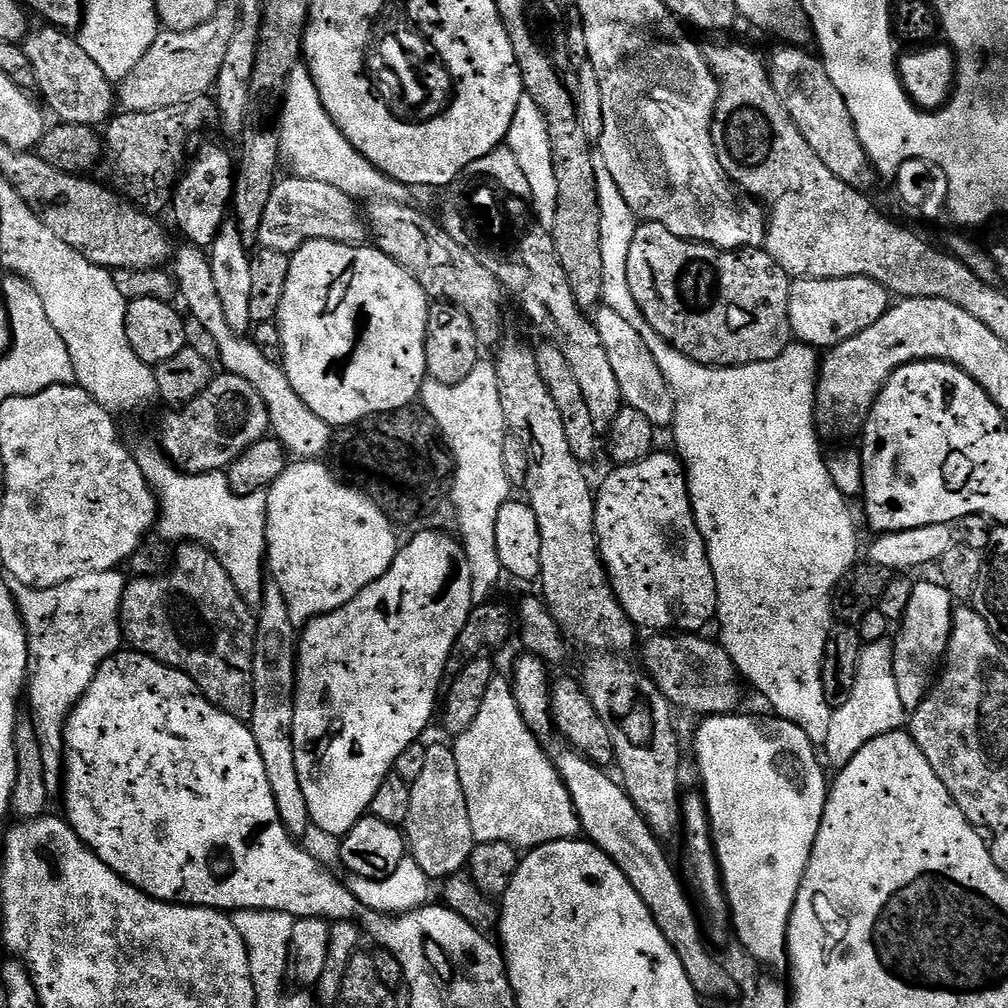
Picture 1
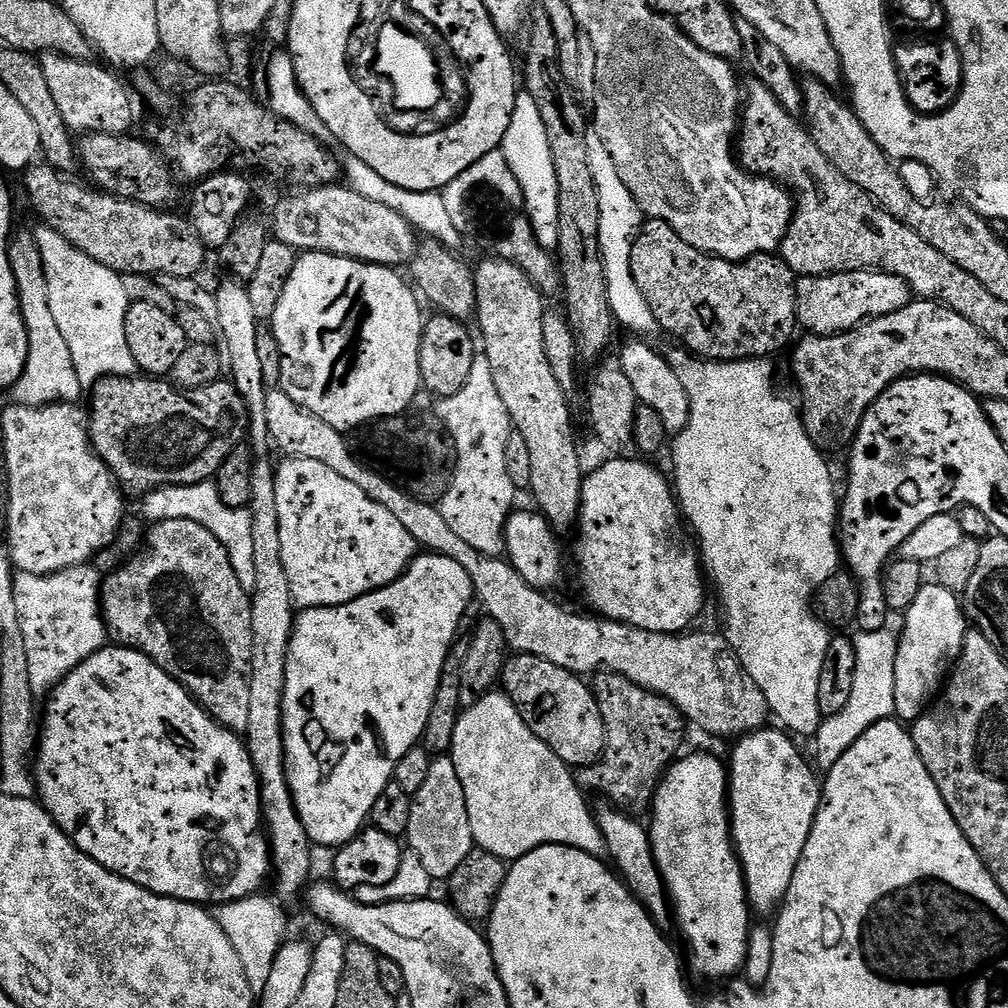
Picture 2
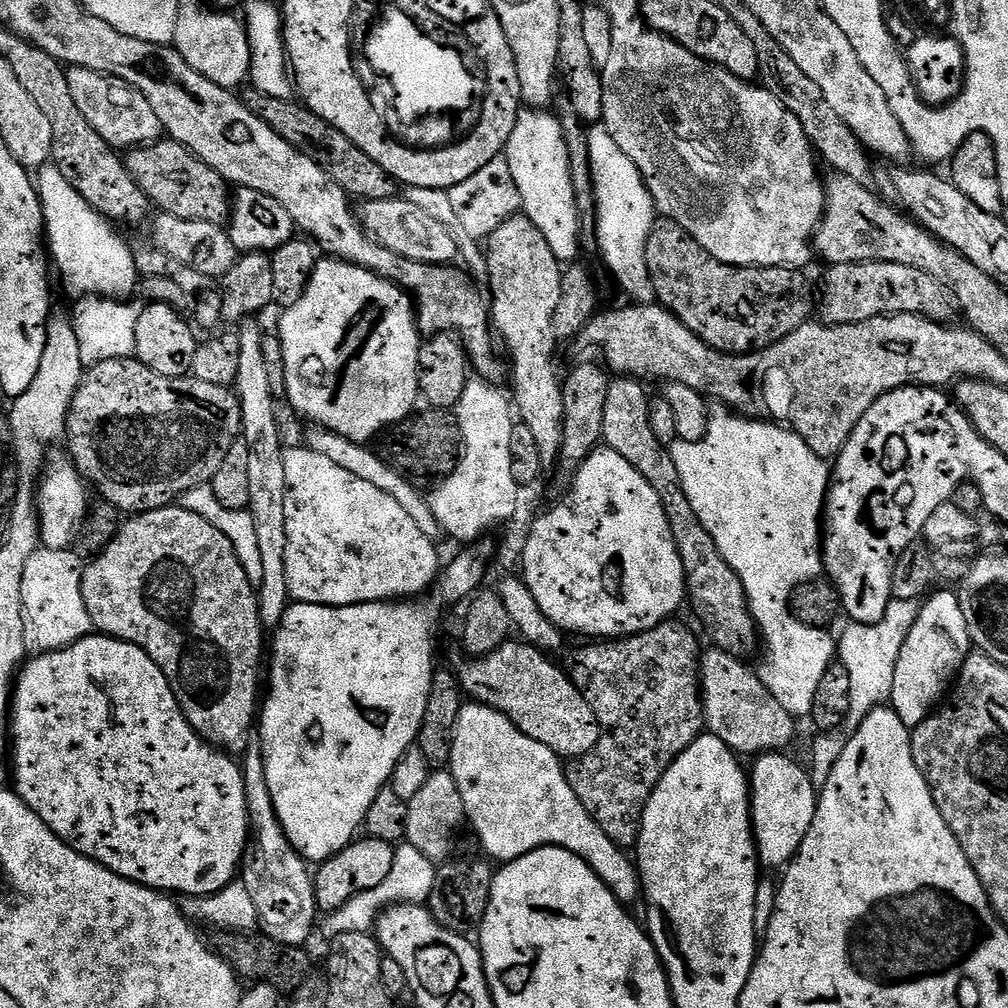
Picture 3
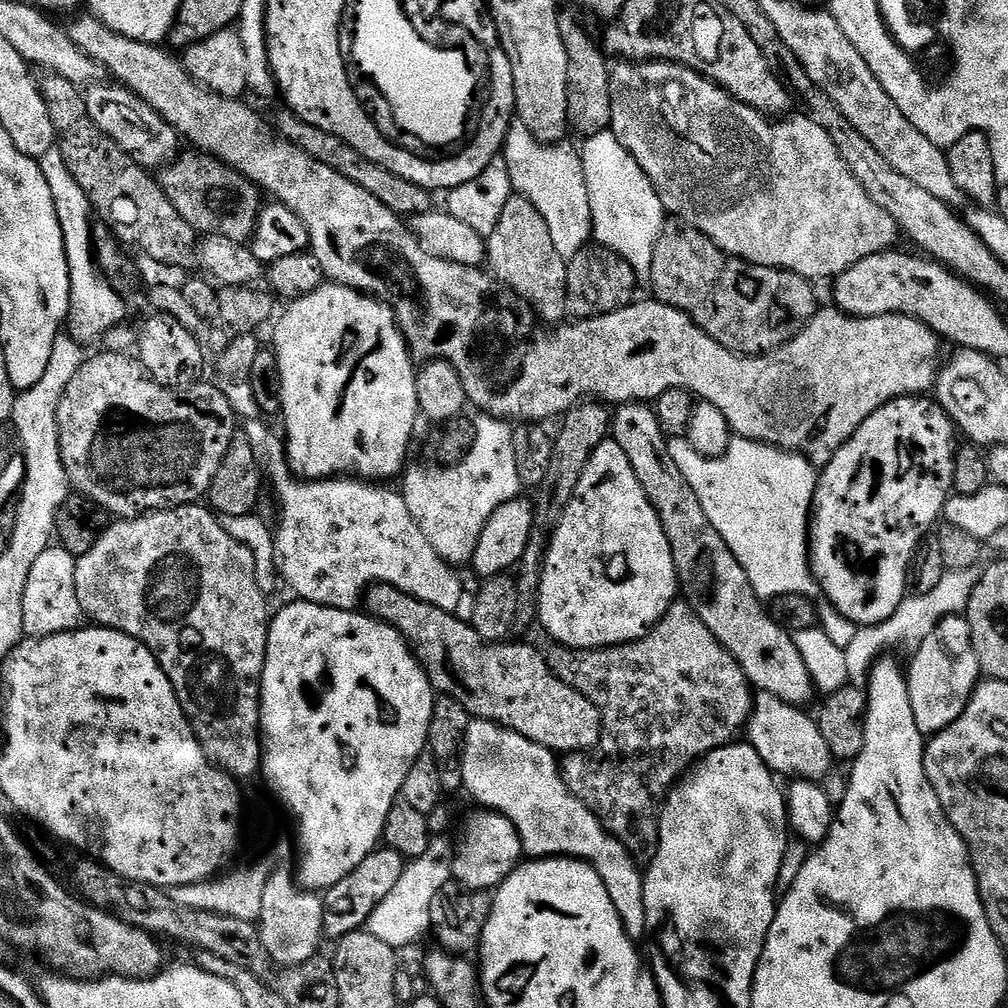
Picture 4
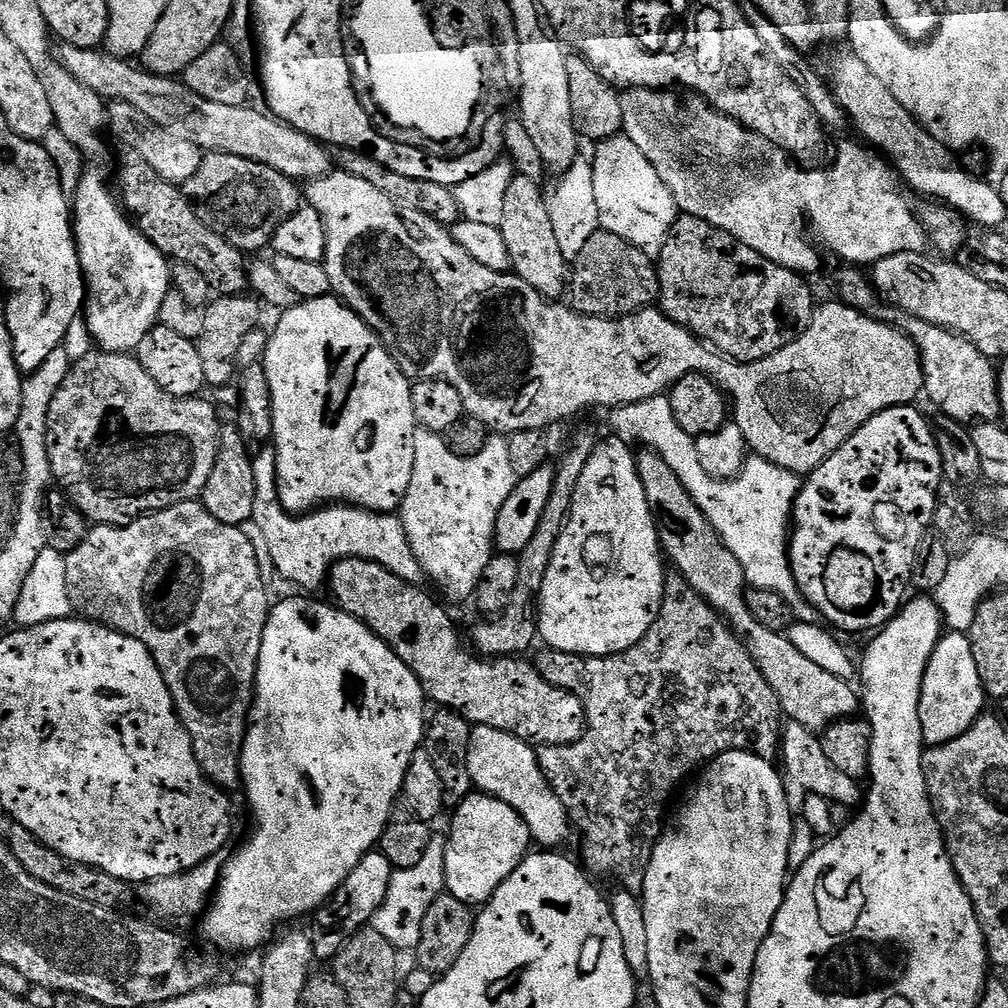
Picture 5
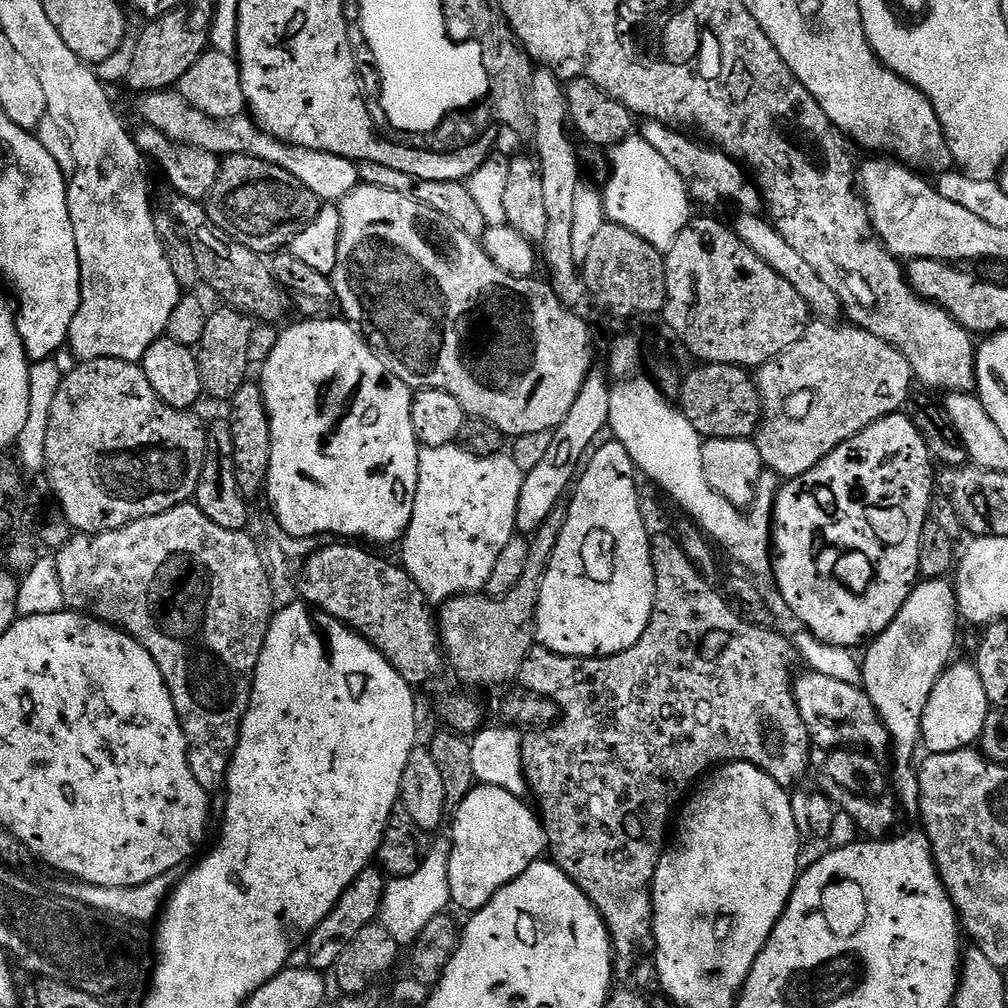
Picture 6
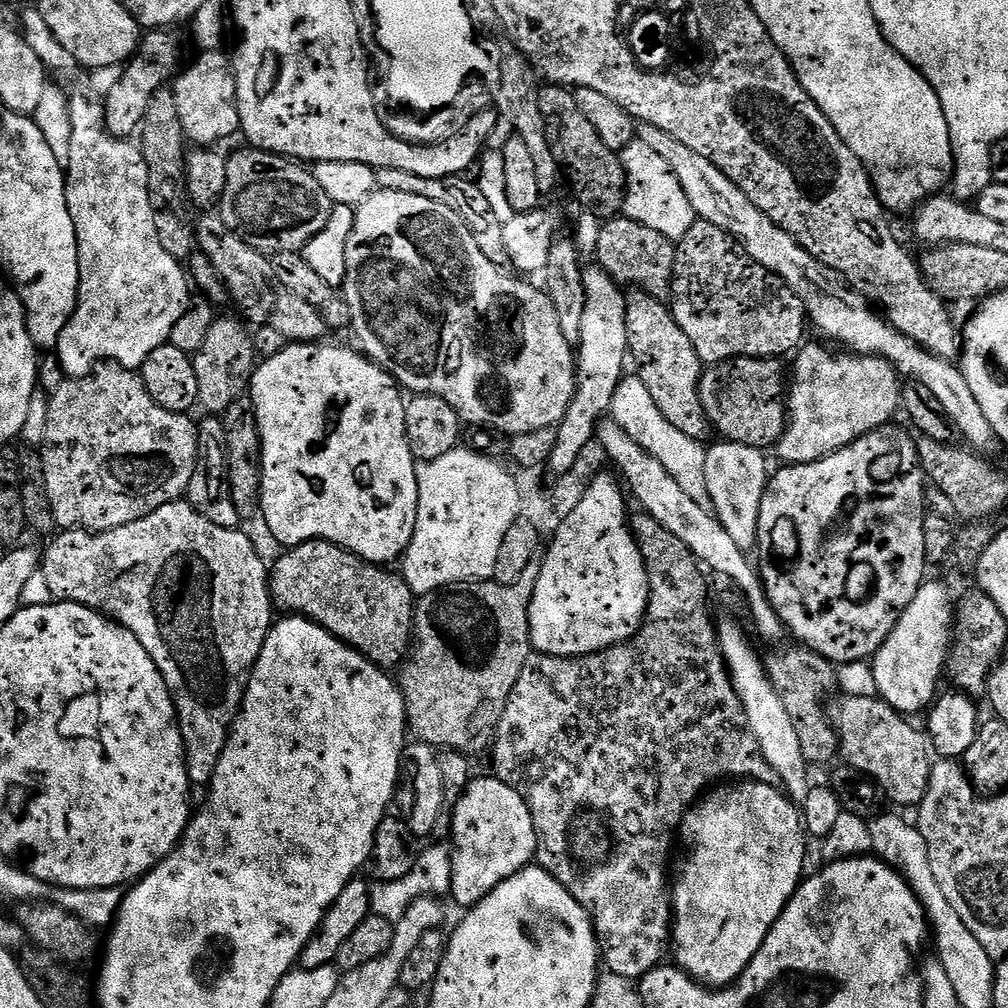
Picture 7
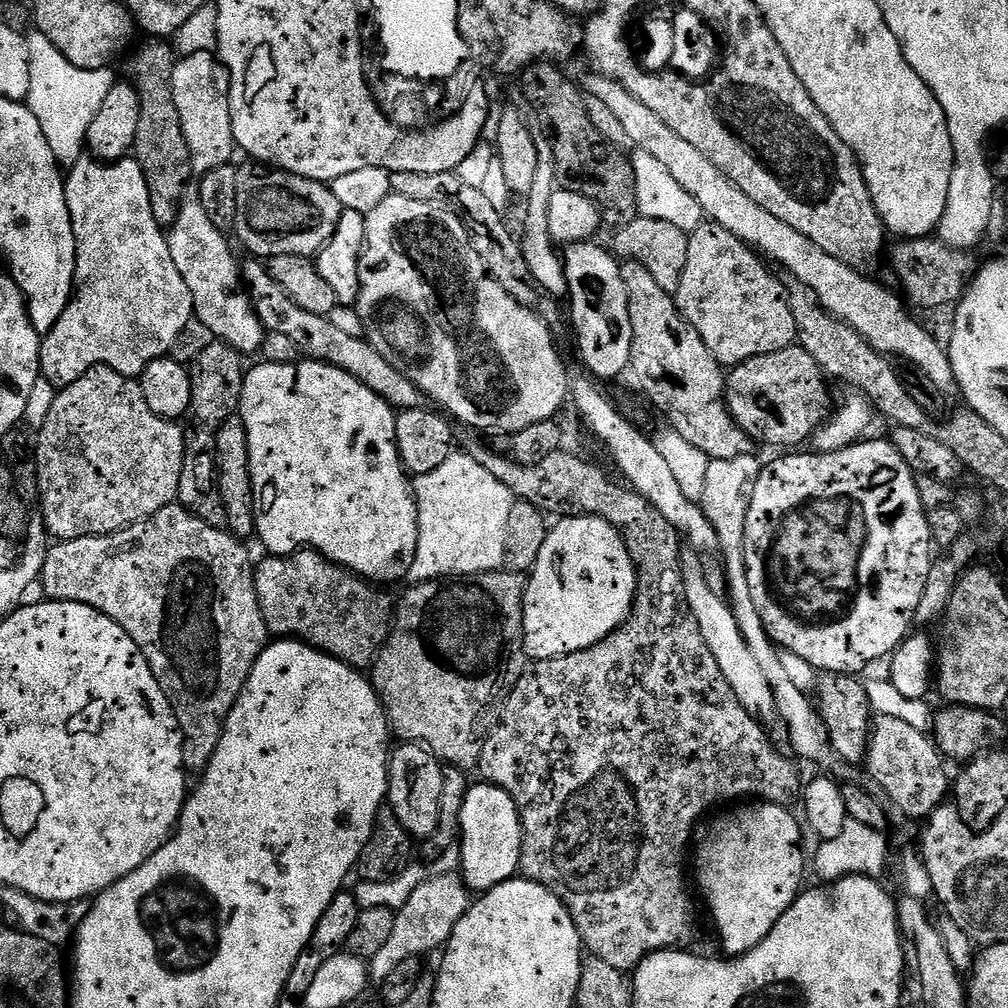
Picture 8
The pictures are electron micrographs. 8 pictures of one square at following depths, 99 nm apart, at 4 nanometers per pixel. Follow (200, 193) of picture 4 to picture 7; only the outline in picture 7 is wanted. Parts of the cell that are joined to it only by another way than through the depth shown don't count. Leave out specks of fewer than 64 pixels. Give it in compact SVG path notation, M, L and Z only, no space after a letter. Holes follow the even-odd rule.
M251 146L229 155L227 161L226 190L218 205L218 218L254 250L265 254L300 252L330 222L332 199L303 163Z

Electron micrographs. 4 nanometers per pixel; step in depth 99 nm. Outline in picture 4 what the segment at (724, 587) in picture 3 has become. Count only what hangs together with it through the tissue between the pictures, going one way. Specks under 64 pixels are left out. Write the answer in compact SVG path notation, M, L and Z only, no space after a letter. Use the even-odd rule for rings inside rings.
M633 402L619 405L610 416L610 438L622 446L626 458L630 458L630 466L634 466L634 474L638 482L642 482L642 490L650 498L650 506L658 514L662 522L662 530L666 530L666 538L670 542L670 554L674 554L674 566L676 567L676 579L682 589L683 599L706 622L706 630L718 638L718 642L742 666L749 685L757 693L765 692L774 694L774 698L782 698L782 702L797 706L808 706L814 693L814 683L811 672L807 669L806 662L802 660L798 646L793 640L793 633L777 623L774 617L769 615L769 609L765 601L755 592L750 578L734 558L734 554L722 542L722 534L710 526L710 518L706 518L706 510L702 510L702 502L698 502L698 494L694 494L694 486L686 482L686 474L678 470L674 458L670 458L668 449L669 437L665 436L662 426L656 417L656 409L648 402Z

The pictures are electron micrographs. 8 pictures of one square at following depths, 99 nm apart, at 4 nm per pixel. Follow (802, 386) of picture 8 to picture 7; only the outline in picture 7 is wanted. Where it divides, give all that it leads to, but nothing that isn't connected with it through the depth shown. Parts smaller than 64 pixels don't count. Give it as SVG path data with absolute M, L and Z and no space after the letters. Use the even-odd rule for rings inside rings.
M743 356L742 358L734 358L733 360L724 360L720 364L713 364L703 369L700 378L700 401L702 402L702 410L706 410L706 418L709 425L713 429L716 428L721 432L725 441L741 444L742 446L750 446L761 450L771 449L782 438L785 428L788 426L788 405L786 403L786 368L783 368L781 361L776 358L761 358L759 356Z

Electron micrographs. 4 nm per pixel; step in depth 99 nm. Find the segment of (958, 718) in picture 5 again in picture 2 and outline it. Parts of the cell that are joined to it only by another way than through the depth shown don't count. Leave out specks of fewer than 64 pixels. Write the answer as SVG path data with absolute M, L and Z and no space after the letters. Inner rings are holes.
M925 584L922 590L918 590L918 598L914 598L914 606L910 606L904 613L904 633L900 635L900 645L894 650L896 661L894 662L894 706L896 707L895 719L901 722L915 722L919 716L924 715L926 709L937 699L938 693L945 687L946 681L964 648L964 637L970 631L969 621L966 619L959 595L950 590L942 590L942 586L930 586Z

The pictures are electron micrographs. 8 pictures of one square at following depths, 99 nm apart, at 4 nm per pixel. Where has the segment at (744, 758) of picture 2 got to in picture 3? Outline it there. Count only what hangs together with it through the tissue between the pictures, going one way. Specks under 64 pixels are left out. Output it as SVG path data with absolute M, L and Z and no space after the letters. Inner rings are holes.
M770 752L761 755L750 768L750 795L752 797L752 833L756 835L756 851L761 865L765 869L780 868L792 863L796 851L802 846L810 826L814 822L818 790L812 785L811 775L800 764L795 764L790 757L780 752Z

